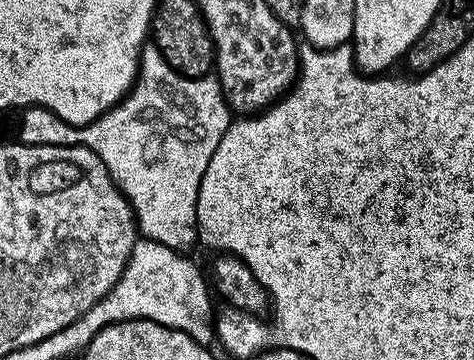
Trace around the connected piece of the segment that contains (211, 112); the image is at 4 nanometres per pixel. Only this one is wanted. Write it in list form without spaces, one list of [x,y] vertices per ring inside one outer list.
[[[147,45],[139,55],[139,74],[135,76],[130,90],[110,111],[106,111],[101,118],[94,119],[88,127],[69,125],[61,121],[61,117],[53,114],[48,107],[28,107],[22,115],[23,124],[19,127],[18,142],[40,147],[82,145],[95,151],[97,157],[101,157],[112,181],[119,186],[119,190],[131,204],[140,236],[172,247],[180,253],[186,252],[186,247],[197,243],[197,193],[201,189],[209,157],[213,157],[213,149],[217,149],[227,126],[233,121],[233,112],[223,97],[223,86],[214,74],[205,75],[202,79],[186,79],[167,64],[166,57],[157,48]]]

